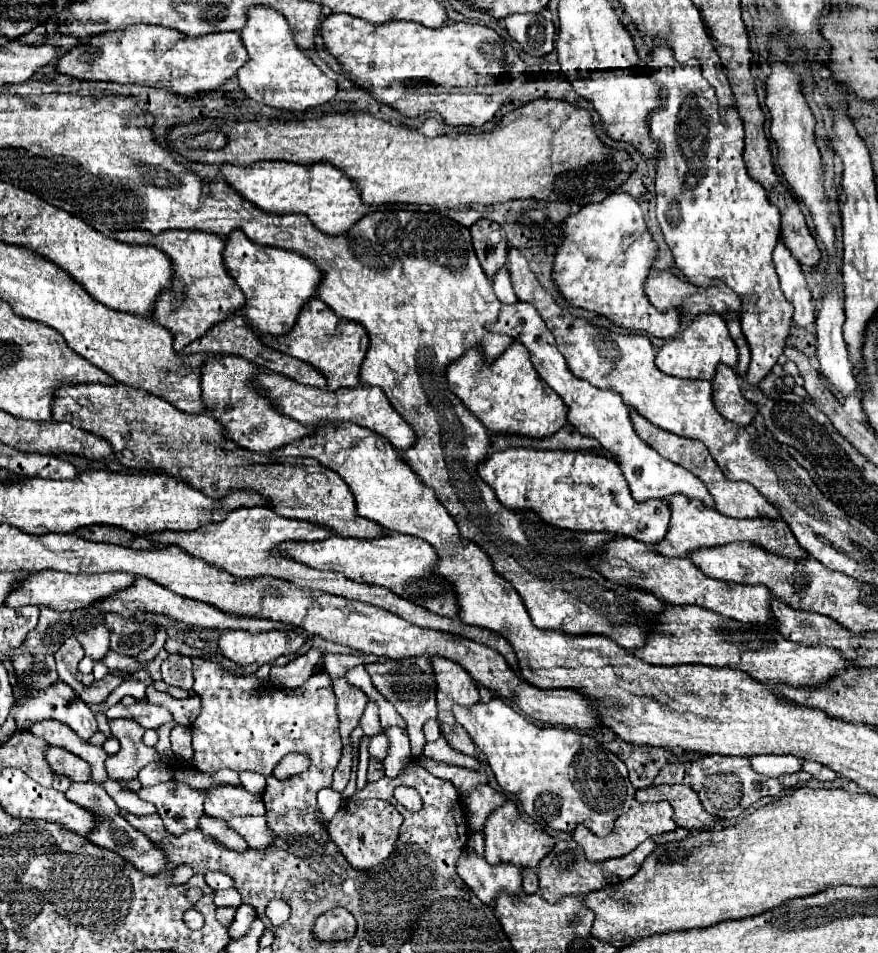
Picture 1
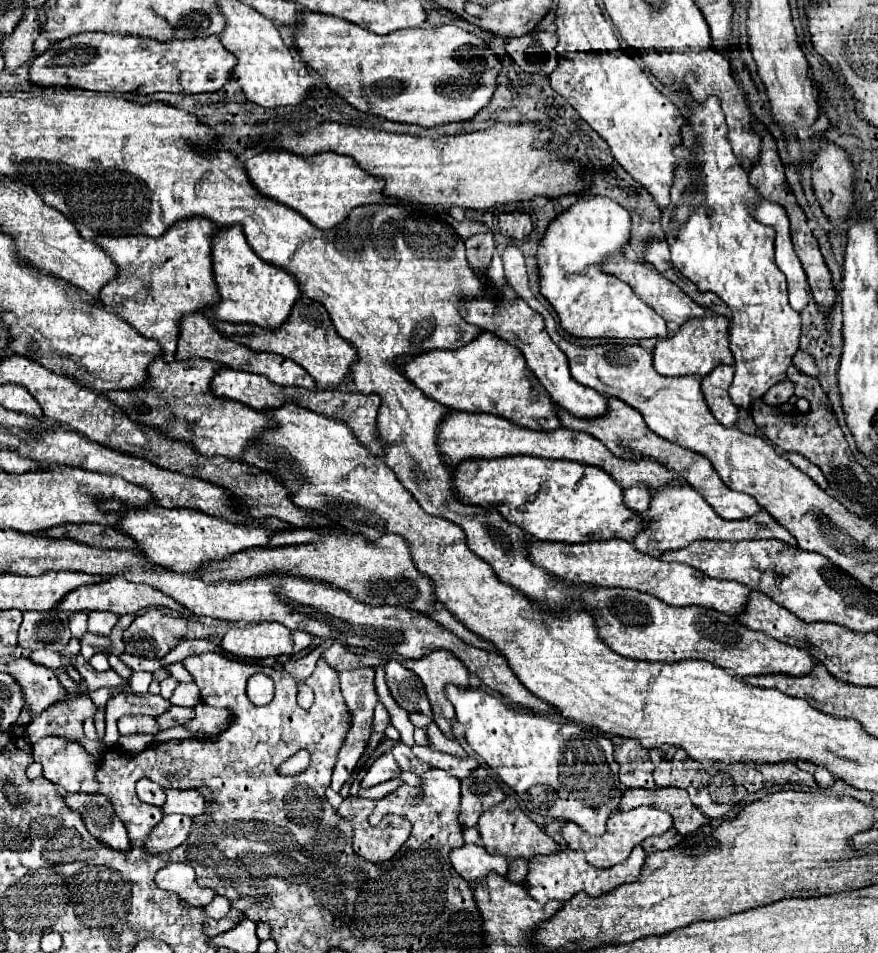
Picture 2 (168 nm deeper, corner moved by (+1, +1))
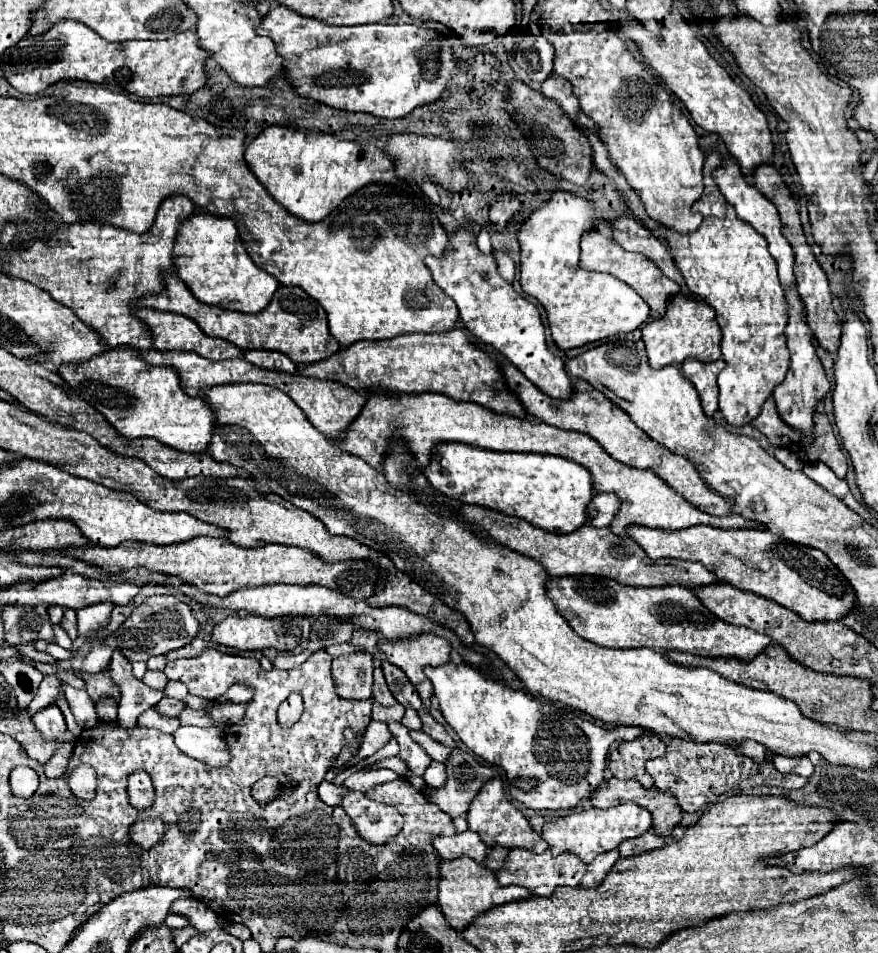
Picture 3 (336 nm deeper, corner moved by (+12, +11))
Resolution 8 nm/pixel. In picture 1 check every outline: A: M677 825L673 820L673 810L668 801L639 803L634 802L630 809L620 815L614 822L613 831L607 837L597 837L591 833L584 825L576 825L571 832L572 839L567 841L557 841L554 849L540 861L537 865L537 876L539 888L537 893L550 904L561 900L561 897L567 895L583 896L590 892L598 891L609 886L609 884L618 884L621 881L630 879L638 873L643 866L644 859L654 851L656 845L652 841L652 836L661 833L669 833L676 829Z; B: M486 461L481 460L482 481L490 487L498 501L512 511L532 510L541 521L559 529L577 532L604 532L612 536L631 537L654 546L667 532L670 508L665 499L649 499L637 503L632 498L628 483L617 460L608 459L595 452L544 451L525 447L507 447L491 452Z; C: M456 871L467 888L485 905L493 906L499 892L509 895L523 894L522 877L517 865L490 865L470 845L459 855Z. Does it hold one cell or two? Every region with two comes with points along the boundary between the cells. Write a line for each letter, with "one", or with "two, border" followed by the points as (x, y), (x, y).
A: two, border (650, 838), (646, 838), (626, 854), (602, 861), (590, 861), (571, 839)
B: one
C: one

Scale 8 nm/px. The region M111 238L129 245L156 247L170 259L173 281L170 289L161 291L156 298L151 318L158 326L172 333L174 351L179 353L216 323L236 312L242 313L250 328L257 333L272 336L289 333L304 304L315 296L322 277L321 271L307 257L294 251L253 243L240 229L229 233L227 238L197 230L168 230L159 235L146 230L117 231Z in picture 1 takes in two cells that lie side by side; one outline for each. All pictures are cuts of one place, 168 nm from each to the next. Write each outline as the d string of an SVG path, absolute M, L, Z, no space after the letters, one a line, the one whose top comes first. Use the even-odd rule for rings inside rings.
M236 229L225 238L224 267L246 297L242 310L250 328L272 336L289 333L305 303L315 296L322 274L307 257L294 251L258 245Z
M128 230L114 232L111 238L129 245L156 247L170 259L173 281L170 289L161 291L156 298L151 318L172 333L174 351L180 353L216 323L236 312L242 313L246 297L224 267L225 238L222 236L197 230L168 230L159 235L146 230Z

